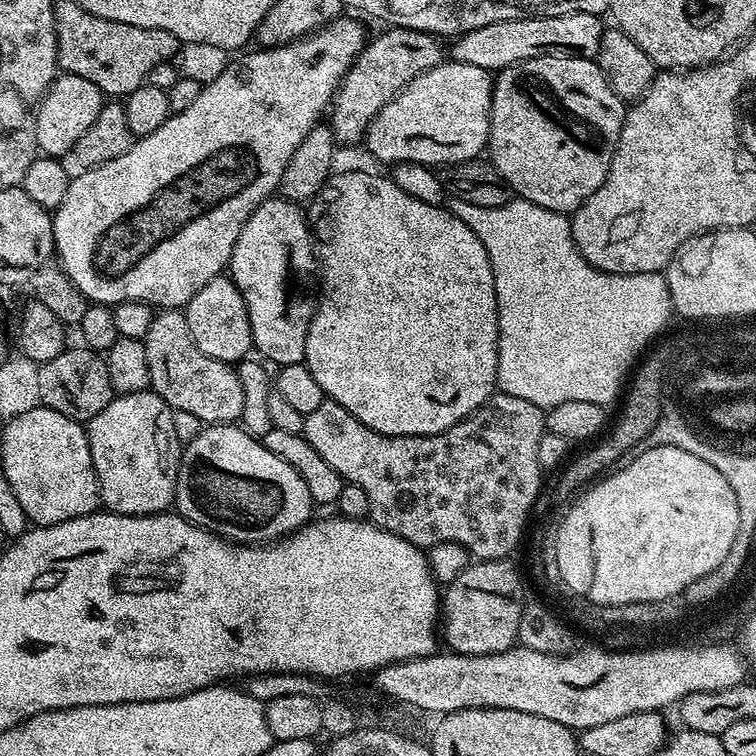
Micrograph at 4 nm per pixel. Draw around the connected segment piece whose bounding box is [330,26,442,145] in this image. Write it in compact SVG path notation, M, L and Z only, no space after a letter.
M391 26L383 30L385 32L381 36L376 36L373 40L371 37L365 43L364 49L358 53L356 61L336 89L336 95L332 97L330 127L341 145L359 145L374 114L378 114L378 110L393 100L415 76L441 63L441 41L430 33Z

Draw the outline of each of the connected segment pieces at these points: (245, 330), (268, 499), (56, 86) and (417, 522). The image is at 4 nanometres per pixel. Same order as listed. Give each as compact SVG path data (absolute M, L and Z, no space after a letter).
M221 274L210 282L206 282L206 286L202 286L202 290L198 290L194 298L190 298L183 313L190 326L190 334L198 350L202 350L202 354L235 365L253 351L254 345L250 318L246 314L246 302L238 286L227 275Z
M235 423L207 425L194 442L183 445L174 508L197 528L205 528L233 544L253 546L263 546L281 536L288 536L303 528L314 516L314 501L310 490L306 490L306 482L302 482L302 474L298 474L290 462L282 462L282 458L270 454L263 442Z
M64 72L57 75L56 80L48 87L39 101L40 109L34 112L36 125L36 146L43 155L53 158L64 158L71 153L82 134L94 126L94 118L104 109L106 97L98 85L86 78L78 78L78 74Z
M497 391L482 407L471 412L462 422L450 426L450 430L446 430L442 434L434 434L433 436L387 436L370 430L370 426L358 422L358 418L354 418L354 414L350 414L350 410L346 410L338 402L326 398L322 402L322 406L318 406L318 410L314 410L309 416L305 416L302 435L306 442L310 442L310 446L314 446L314 450L322 456L326 463L334 466L334 470L338 470L338 474L344 481L357 484L358 487L362 488L369 502L368 516L371 523L377 524L382 530L410 542L421 550L438 546L438 542L458 542L458 546L466 549L469 557L475 558L477 561L502 560L511 557L511 552L519 546L520 539L524 536L524 527L528 524L528 515L531 514L532 507L536 504L536 495L540 492L542 469L538 466L537 448L538 442L546 431L544 418L545 413L538 406L534 406L534 402L526 402L526 398L514 398L510 394Z

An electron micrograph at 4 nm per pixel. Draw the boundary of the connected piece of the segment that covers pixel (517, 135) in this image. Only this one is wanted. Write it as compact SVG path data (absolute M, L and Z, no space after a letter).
M530 58L523 60L520 64L511 64L509 68L501 68L495 73L492 82L492 105L490 106L490 134L488 135L487 155L490 163L496 167L496 173L501 176L504 183L519 199L529 200L538 206L546 206L546 210L571 214L606 182L606 174L610 170L610 162L614 158L614 150L618 146L618 138L622 134L624 125L624 114L626 111L625 101L620 99L618 94L608 85L608 79L602 74L599 64L595 59L586 58Z

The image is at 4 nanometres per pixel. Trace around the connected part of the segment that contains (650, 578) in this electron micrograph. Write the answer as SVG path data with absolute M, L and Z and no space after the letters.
M675 446L636 453L629 464L597 479L584 494L559 521L557 568L559 583L564 583L581 601L593 605L658 603L687 593L690 582L698 582L702 574L722 566L738 534L738 501L726 478L710 462L702 462L698 454L688 454Z

